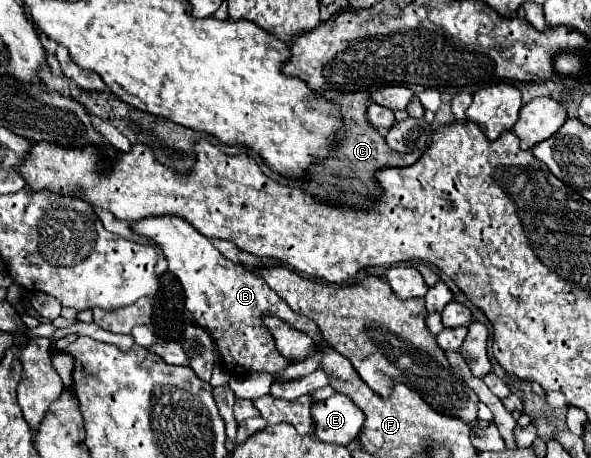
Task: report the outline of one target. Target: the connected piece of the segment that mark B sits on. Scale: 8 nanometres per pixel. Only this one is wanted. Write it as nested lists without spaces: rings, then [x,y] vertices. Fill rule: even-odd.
[[[170,214],[148,216],[136,220],[134,224],[130,224],[130,228],[134,234],[148,238],[162,250],[164,258],[168,260],[168,270],[180,280],[184,288],[186,308],[192,312],[196,324],[208,330],[214,338],[226,370],[230,366],[232,372],[280,372],[288,366],[288,362],[278,356],[270,332],[266,332],[266,328],[262,328],[262,320],[258,320],[258,316],[264,316],[264,312],[270,312],[282,322],[308,332],[308,336],[320,342],[322,336],[312,320],[306,320],[306,316],[298,316],[296,312],[292,312],[288,304],[284,304],[284,300],[274,290],[270,290],[268,284],[264,284],[262,278],[258,278],[252,270],[224,258],[210,244],[210,240],[184,218]]]

